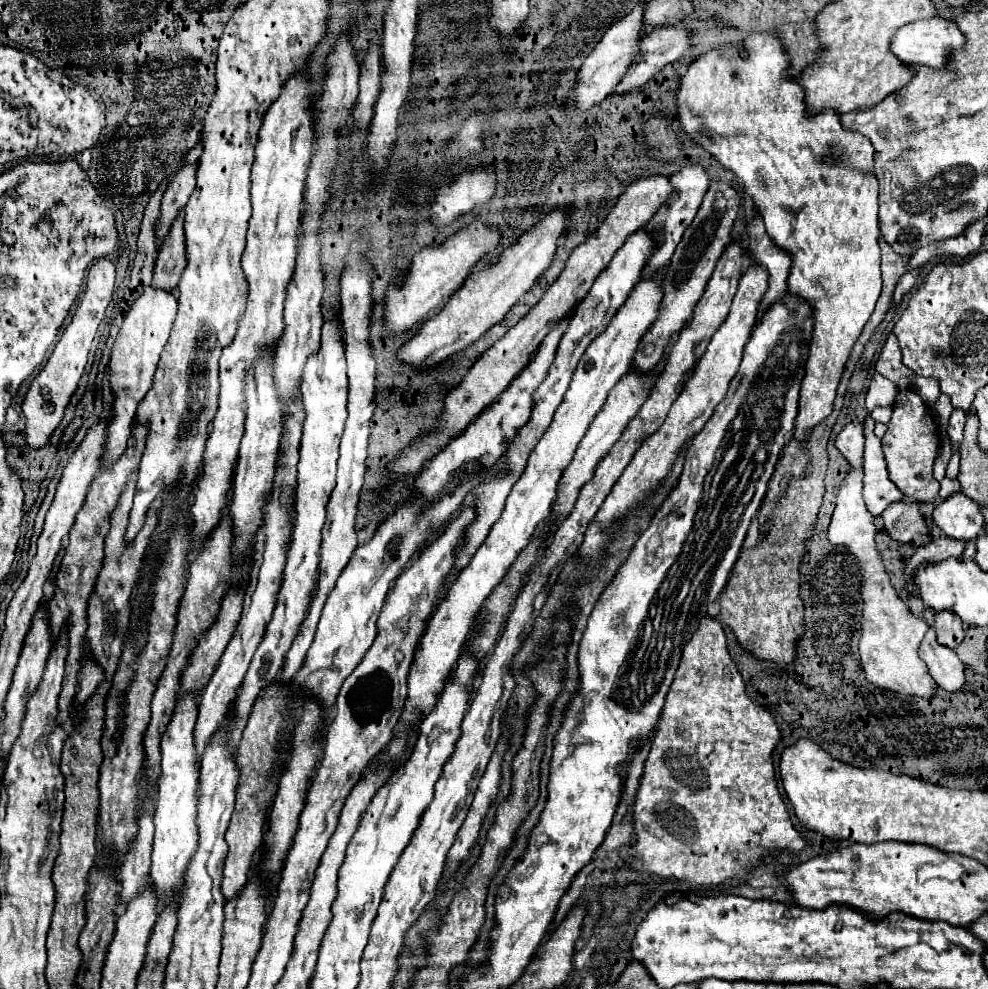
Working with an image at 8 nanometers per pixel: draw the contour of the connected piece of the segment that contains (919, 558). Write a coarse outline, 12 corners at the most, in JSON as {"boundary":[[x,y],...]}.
{"boundary":[[938,537],[918,547],[906,563],[906,581],[922,563],[958,557],[964,543]]}

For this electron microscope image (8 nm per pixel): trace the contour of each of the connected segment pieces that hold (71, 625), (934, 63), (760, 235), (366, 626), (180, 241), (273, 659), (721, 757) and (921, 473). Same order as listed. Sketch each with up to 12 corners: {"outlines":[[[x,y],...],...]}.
{"outlines":[[[144,429],[98,475],[76,515],[48,601],[52,643],[68,631],[58,725],[70,721],[86,605],[110,515],[138,469]],[[930,17],[904,25],[892,53],[934,69],[964,49],[954,21]],[[758,213],[748,253],[770,273],[762,315],[786,293],[790,257],[770,241]],[[574,309],[356,547],[294,677],[324,707],[392,581],[528,423]],[[184,211],[160,243],[152,285],[176,289],[186,263]],[[338,323],[302,375],[296,525],[272,621],[236,697],[240,741],[316,589],[348,417]],[[722,625],[682,651],[632,803],[634,871],[798,851],[774,717]],[[894,335],[876,371],[898,387],[882,437],[890,479],[910,501],[936,503],[940,443],[912,391]]]}

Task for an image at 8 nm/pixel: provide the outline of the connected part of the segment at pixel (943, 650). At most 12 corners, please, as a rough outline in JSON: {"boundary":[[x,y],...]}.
{"boundary":[[932,627],[920,657],[946,691],[962,689],[964,665]]}

